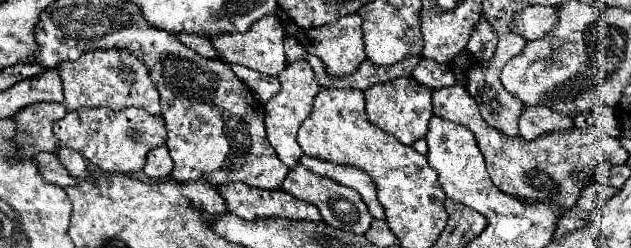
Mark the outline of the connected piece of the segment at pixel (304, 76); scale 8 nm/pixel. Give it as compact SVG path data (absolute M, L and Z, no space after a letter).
M299 59L295 63L289 63L279 75L277 75L279 83L281 83L281 91L265 105L265 133L269 143L275 147L277 157L289 167L293 169L299 163L299 157L303 155L299 143L297 143L297 129L299 125L309 117L311 107L313 107L313 99L317 95L319 83L313 75L311 65L305 59Z

